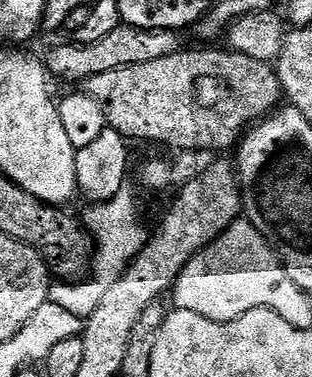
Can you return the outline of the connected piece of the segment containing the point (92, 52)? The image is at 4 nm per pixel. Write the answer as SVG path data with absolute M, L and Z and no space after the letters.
M122 24L112 30L101 41L92 45L68 43L54 48L44 57L45 67L51 76L58 76L68 81L85 81L106 71L116 70L124 66L132 66L144 62L165 58L179 51L177 34L174 31L146 31Z

